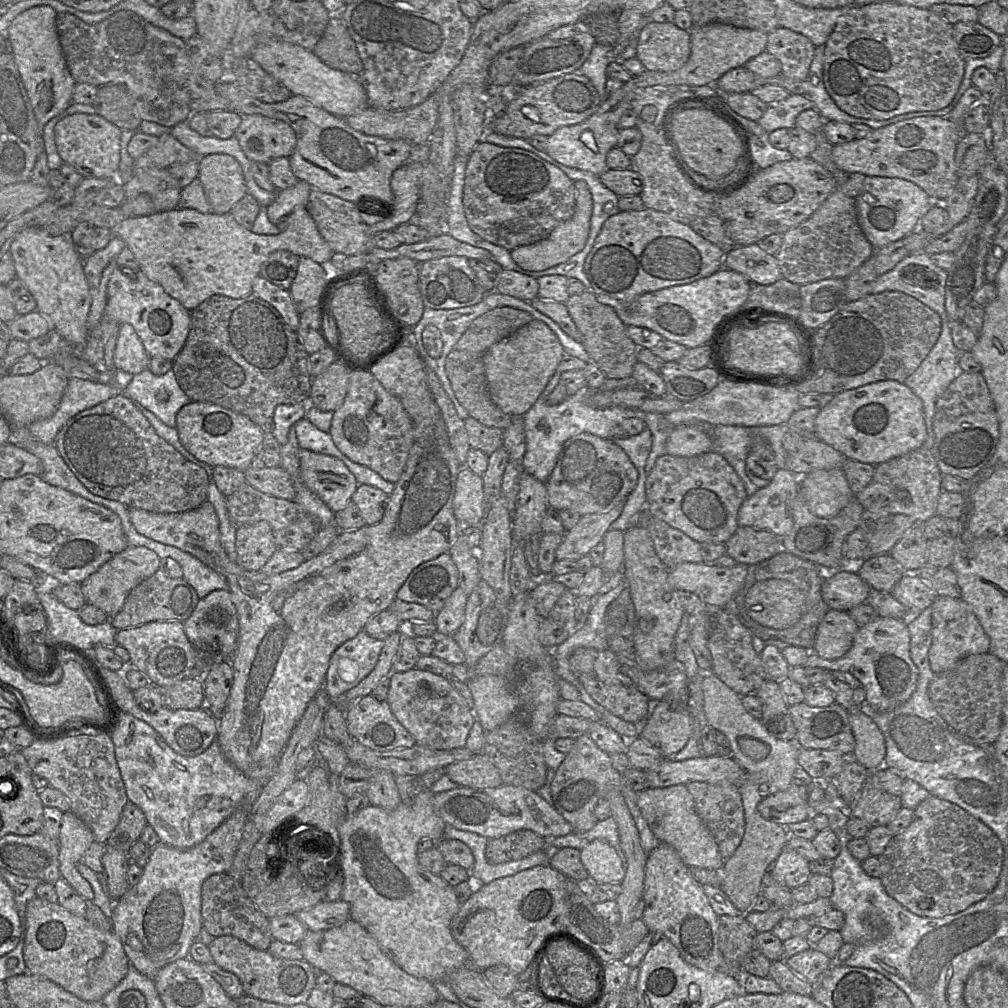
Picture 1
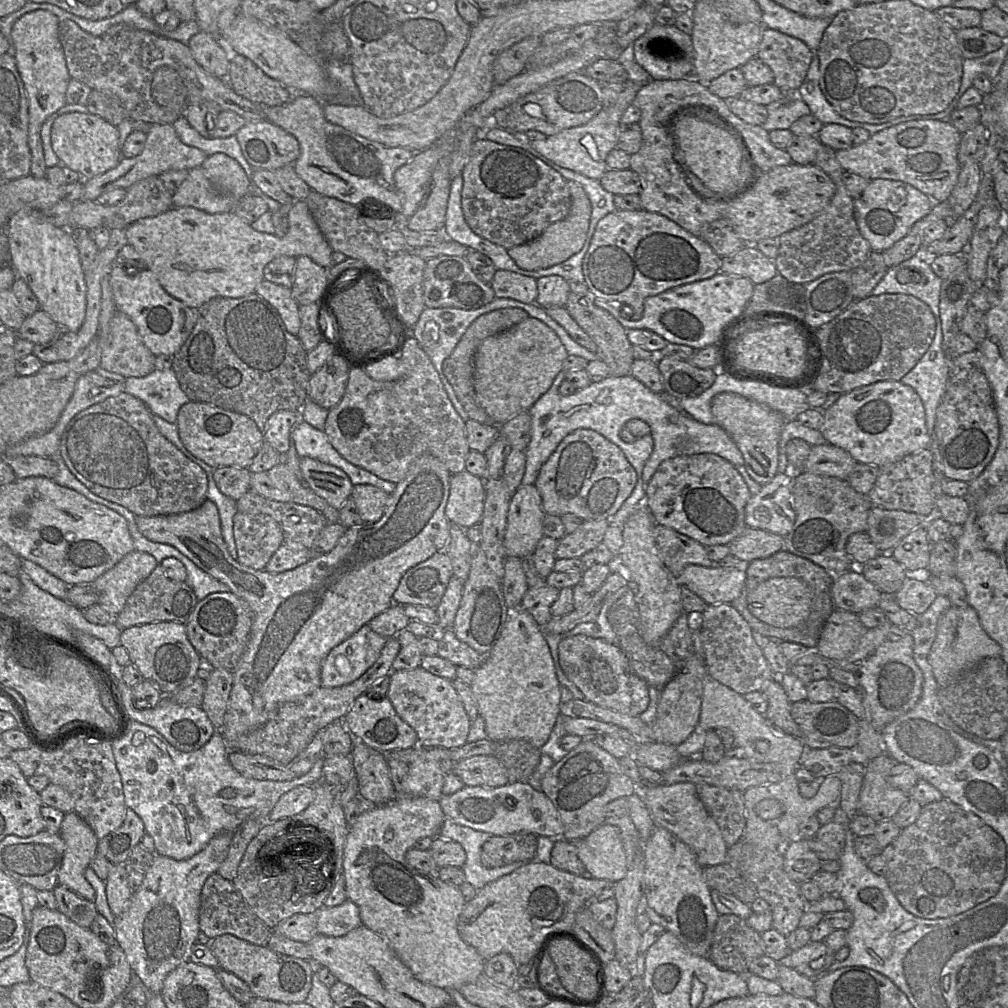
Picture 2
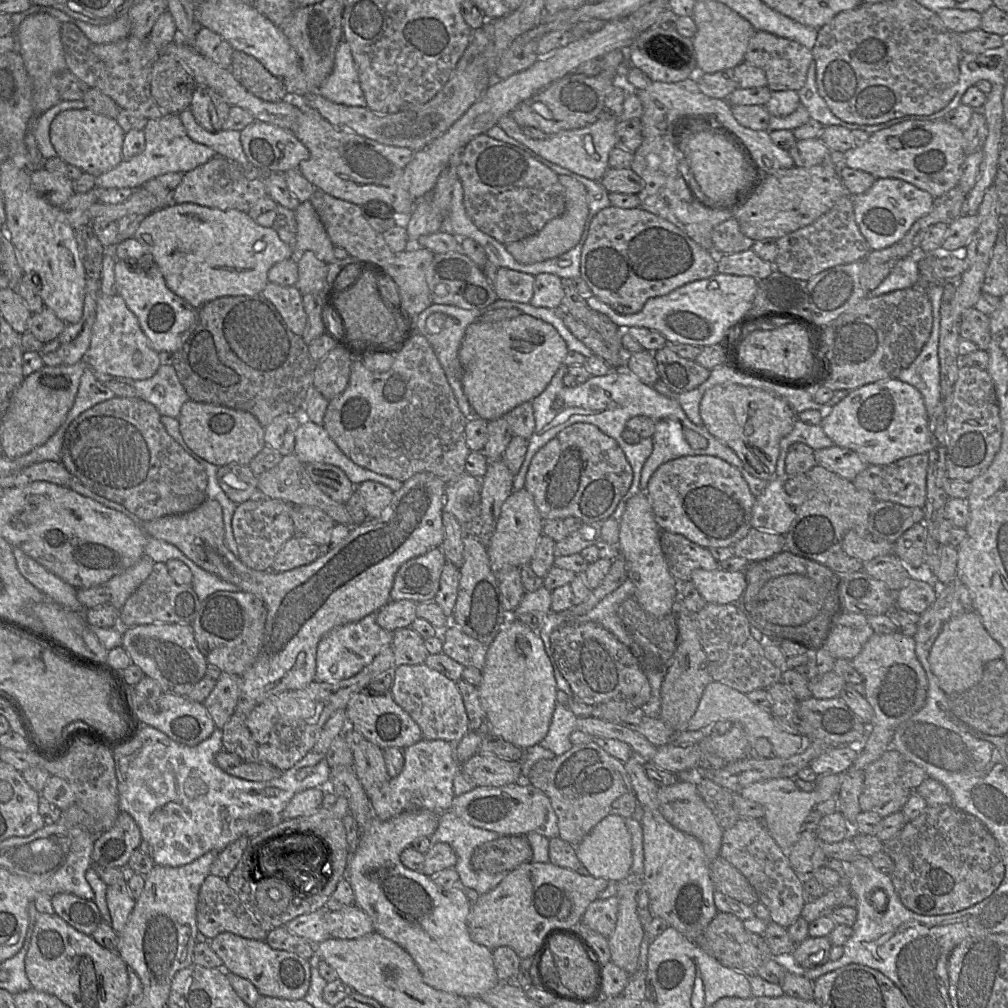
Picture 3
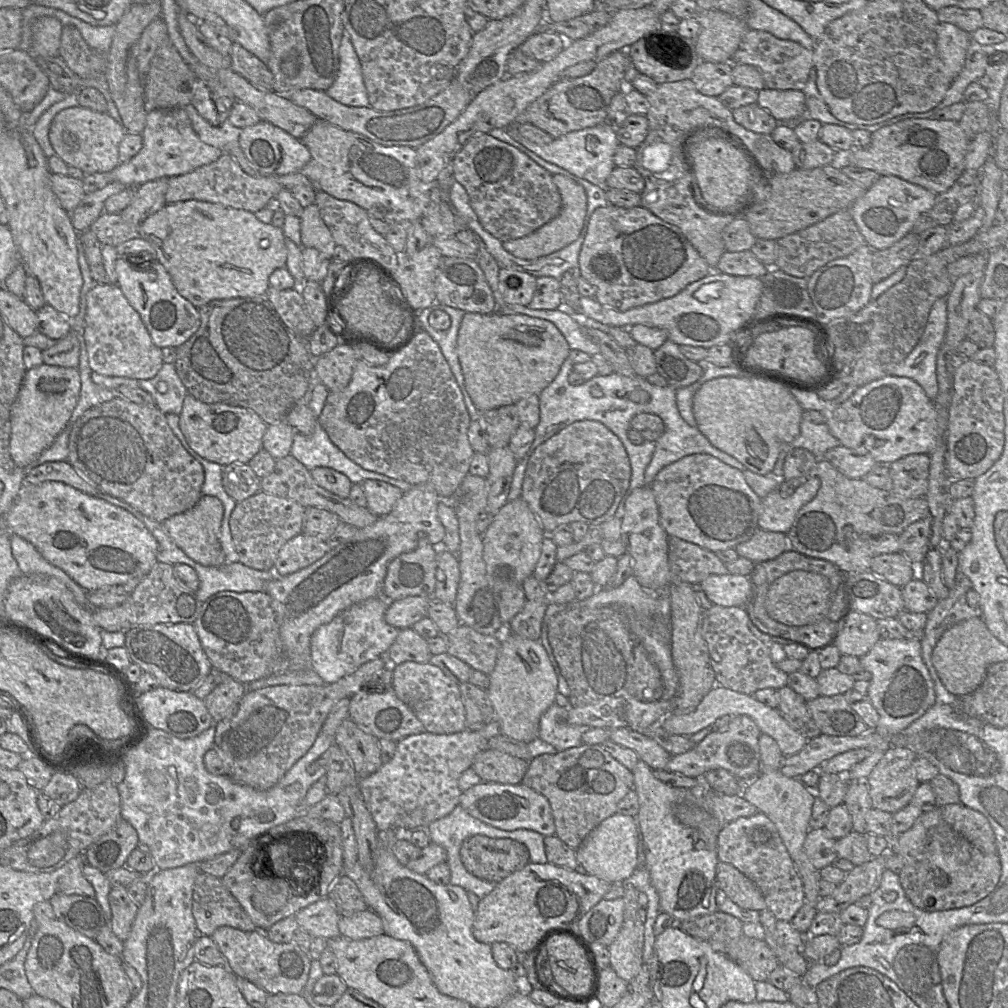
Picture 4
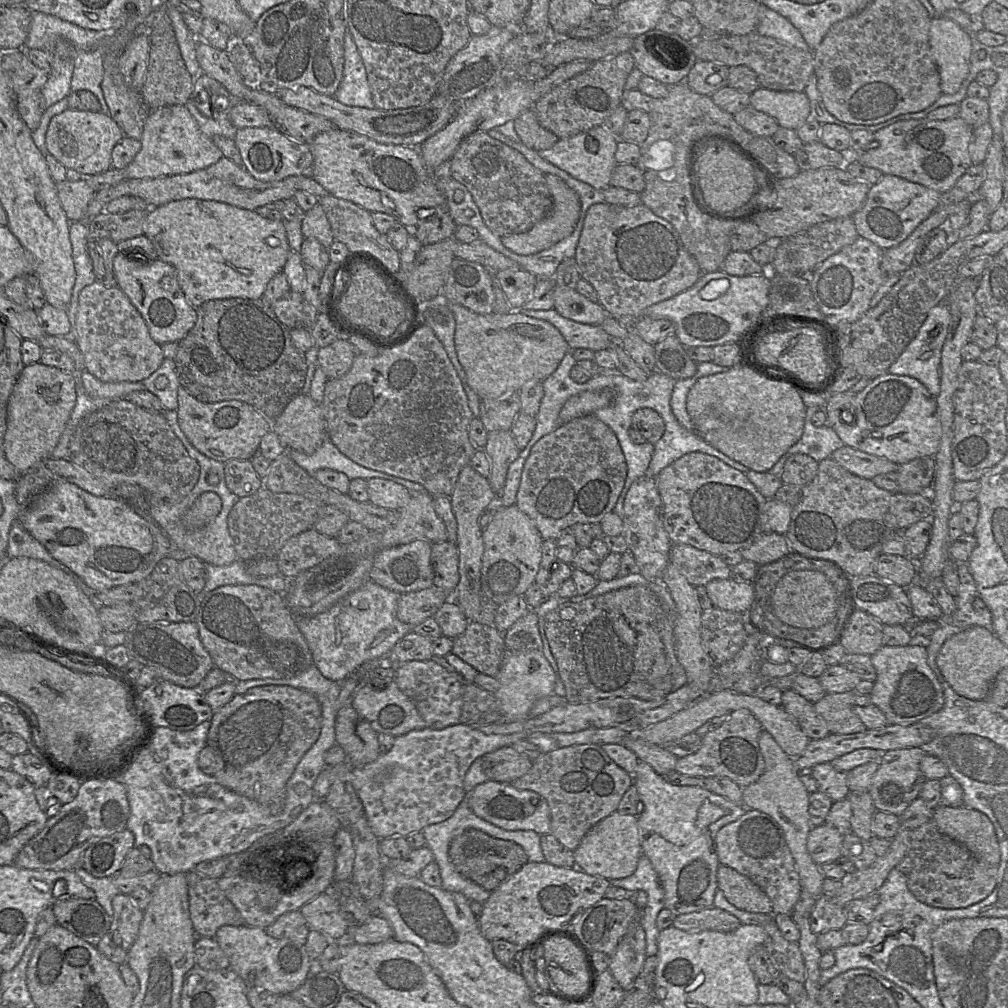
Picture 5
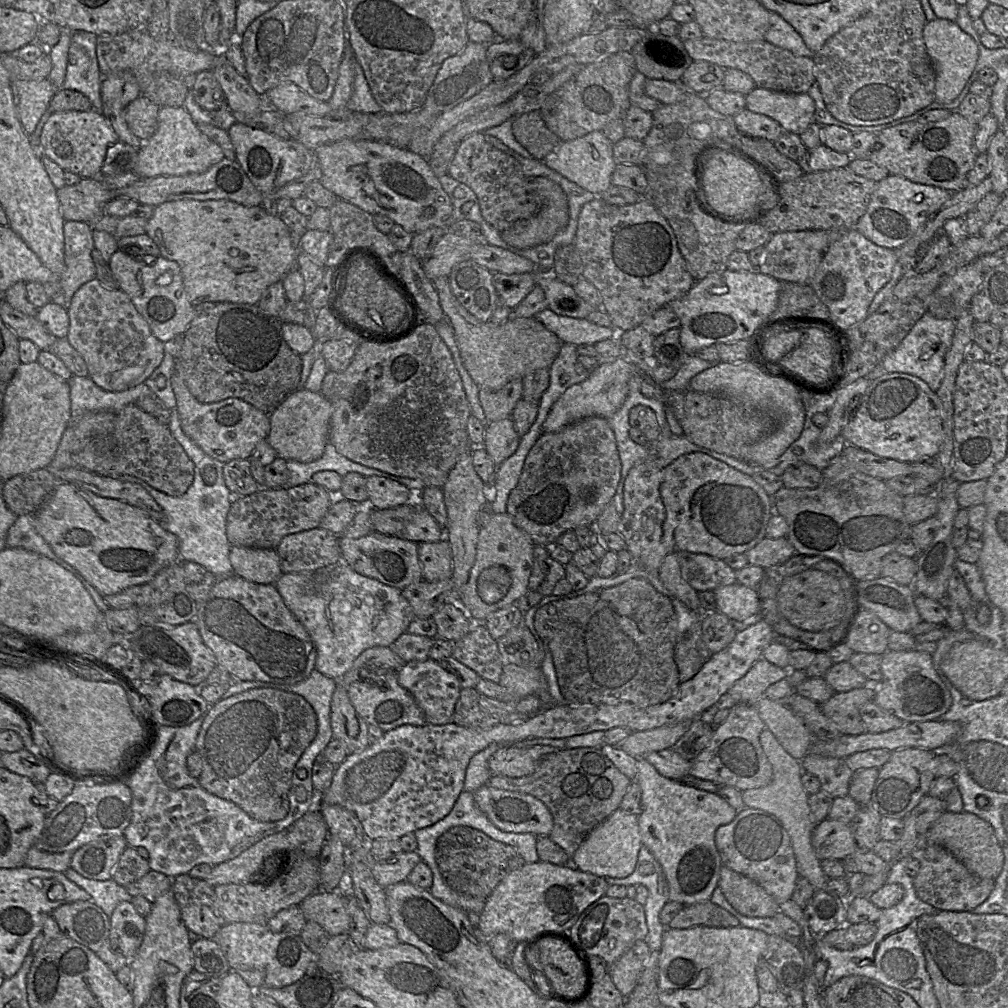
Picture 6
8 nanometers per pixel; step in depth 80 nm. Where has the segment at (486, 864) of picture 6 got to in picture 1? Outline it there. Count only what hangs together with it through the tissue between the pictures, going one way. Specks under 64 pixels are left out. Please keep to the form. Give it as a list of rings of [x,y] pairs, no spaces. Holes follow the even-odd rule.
[[[527,829],[518,830],[499,838],[489,839],[485,857],[491,864],[520,860],[543,850],[546,839]]]

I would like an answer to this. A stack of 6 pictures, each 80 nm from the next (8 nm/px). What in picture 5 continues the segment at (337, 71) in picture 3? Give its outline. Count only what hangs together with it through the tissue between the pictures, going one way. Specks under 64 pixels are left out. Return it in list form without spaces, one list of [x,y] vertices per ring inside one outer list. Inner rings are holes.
[[[347,26],[344,34],[343,76],[334,97],[347,106],[375,108],[363,61]]]

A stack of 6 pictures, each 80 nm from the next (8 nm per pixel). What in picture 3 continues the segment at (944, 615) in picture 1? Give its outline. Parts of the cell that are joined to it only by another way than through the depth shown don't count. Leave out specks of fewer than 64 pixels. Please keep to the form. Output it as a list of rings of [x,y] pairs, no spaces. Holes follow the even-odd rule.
[[[972,610],[950,619],[943,625],[931,647],[928,659],[939,687],[950,696],[962,693],[976,685],[982,678],[986,663],[1001,659],[1003,654],[1002,646],[989,635],[979,614]]]

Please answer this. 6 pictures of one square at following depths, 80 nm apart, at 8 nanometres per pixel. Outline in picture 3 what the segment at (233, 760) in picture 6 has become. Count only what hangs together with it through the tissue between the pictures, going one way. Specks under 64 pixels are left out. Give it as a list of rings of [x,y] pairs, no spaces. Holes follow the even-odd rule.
[[[386,646],[359,673],[335,683],[314,681],[299,690],[284,691],[266,698],[249,714],[233,713],[222,728],[222,750],[235,753],[247,762],[267,762],[280,771],[293,767],[310,752],[328,719],[359,693],[366,691],[369,684],[394,668],[392,647]]]

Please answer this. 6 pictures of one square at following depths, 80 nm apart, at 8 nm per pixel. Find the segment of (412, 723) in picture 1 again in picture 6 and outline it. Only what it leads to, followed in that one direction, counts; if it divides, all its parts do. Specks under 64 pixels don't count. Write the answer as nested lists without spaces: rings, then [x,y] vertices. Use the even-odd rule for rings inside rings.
[[[431,658],[407,662],[397,671],[397,674],[399,684],[412,694],[427,723],[444,725],[453,722],[455,705],[462,689],[454,674]]]

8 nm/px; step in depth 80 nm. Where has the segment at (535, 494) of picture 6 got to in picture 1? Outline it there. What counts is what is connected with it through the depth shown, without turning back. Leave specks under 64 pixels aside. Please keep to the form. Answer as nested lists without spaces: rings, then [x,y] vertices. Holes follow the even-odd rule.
[[[580,433],[564,443],[545,483],[548,506],[556,511],[571,510],[581,516],[607,512],[627,499],[637,480],[638,470],[623,449],[611,440]]]

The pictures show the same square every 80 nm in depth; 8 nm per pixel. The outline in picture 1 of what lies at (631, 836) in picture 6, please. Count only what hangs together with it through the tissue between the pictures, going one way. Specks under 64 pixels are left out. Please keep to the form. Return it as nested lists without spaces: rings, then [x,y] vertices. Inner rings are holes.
[[[593,840],[580,850],[588,877],[596,883],[621,883],[625,868],[617,851],[608,843]]]

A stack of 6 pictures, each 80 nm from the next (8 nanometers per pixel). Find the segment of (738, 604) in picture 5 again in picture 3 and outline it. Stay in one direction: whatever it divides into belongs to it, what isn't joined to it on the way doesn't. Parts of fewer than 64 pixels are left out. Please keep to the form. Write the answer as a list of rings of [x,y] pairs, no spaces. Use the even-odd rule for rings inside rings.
[[[695,569],[690,581],[707,604],[737,604],[747,583],[744,571]]]

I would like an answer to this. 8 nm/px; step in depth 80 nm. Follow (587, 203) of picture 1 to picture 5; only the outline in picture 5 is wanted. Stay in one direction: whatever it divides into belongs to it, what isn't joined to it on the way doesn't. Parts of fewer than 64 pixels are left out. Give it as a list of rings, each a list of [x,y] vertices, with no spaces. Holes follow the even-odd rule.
[[[544,174],[544,176],[553,199],[550,213],[529,230],[501,238],[503,245],[516,254],[532,255],[550,248],[571,235],[579,220],[581,205],[577,193],[561,178],[553,174]]]

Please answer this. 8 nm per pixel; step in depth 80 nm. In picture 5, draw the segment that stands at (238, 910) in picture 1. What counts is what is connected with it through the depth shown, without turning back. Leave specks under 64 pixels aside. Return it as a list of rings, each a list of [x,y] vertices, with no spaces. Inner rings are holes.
[[[193,870],[186,873],[186,879],[188,885],[190,919],[194,930],[198,932],[201,937],[214,938],[218,929],[222,926],[242,926],[245,924],[237,908],[219,888],[218,879],[199,875]]]

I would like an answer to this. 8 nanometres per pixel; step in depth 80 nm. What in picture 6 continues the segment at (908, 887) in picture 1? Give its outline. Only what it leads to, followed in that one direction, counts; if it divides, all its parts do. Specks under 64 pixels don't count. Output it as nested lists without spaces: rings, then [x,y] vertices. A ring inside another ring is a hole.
[[[918,834],[910,856],[920,862],[919,872],[913,878],[916,894],[937,910],[972,911],[986,900],[994,888],[995,880],[971,873],[953,854],[931,841],[927,834]]]

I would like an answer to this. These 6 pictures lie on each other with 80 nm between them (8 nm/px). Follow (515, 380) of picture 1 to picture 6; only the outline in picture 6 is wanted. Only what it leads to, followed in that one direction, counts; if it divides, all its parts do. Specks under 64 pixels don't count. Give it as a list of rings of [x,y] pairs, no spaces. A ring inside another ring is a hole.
[[[449,276],[438,277],[433,283],[446,319],[454,329],[463,364],[479,388],[498,391],[514,379],[523,379],[535,370],[551,367],[563,342],[540,321],[534,317],[510,317],[503,324],[481,322],[456,299]]]

